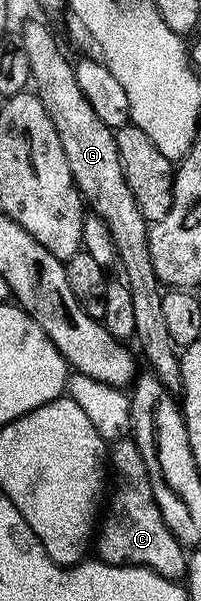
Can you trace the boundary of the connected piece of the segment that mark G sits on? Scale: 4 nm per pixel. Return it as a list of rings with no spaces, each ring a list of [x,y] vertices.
[[[41,21],[29,22],[20,32],[20,41],[30,59],[33,89],[62,140],[63,151],[66,152],[76,186],[88,201],[91,211],[110,228],[117,259],[124,270],[125,283],[134,298],[135,339],[150,364],[149,369],[173,396],[181,395],[184,381],[181,378],[180,358],[170,340],[166,320],[163,319],[164,294],[150,256],[149,223],[125,180],[115,133],[97,119],[92,103],[86,100],[77,82],[75,67],[68,62],[51,30],[42,25]]]

